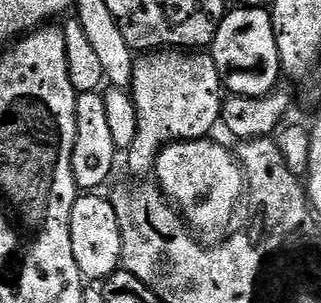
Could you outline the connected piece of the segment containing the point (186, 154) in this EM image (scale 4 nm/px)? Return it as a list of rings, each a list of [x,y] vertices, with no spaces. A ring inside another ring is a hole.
[[[212,138],[177,140],[165,145],[156,160],[155,183],[176,205],[193,233],[223,237],[229,231],[236,207],[246,196],[244,169],[239,159],[228,148],[215,144]],[[225,231],[225,232],[224,232]],[[224,232],[224,233],[223,233]]]

